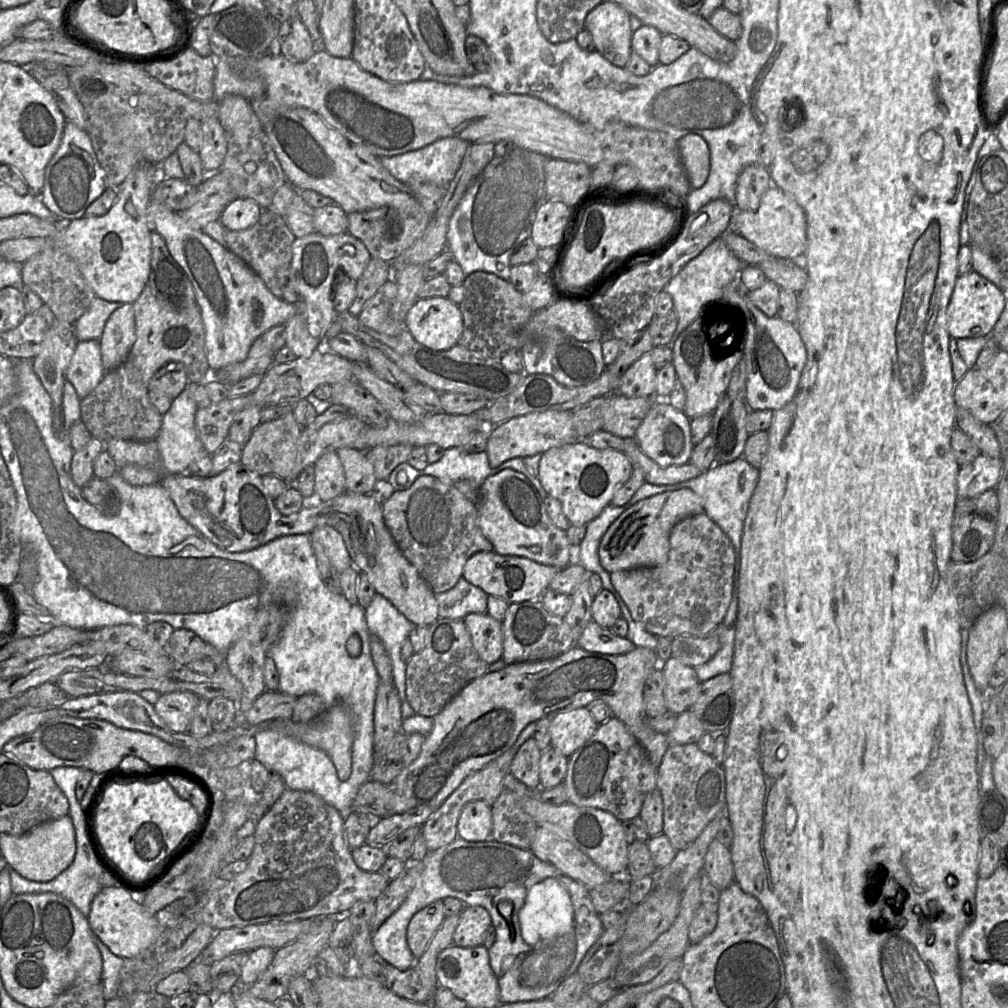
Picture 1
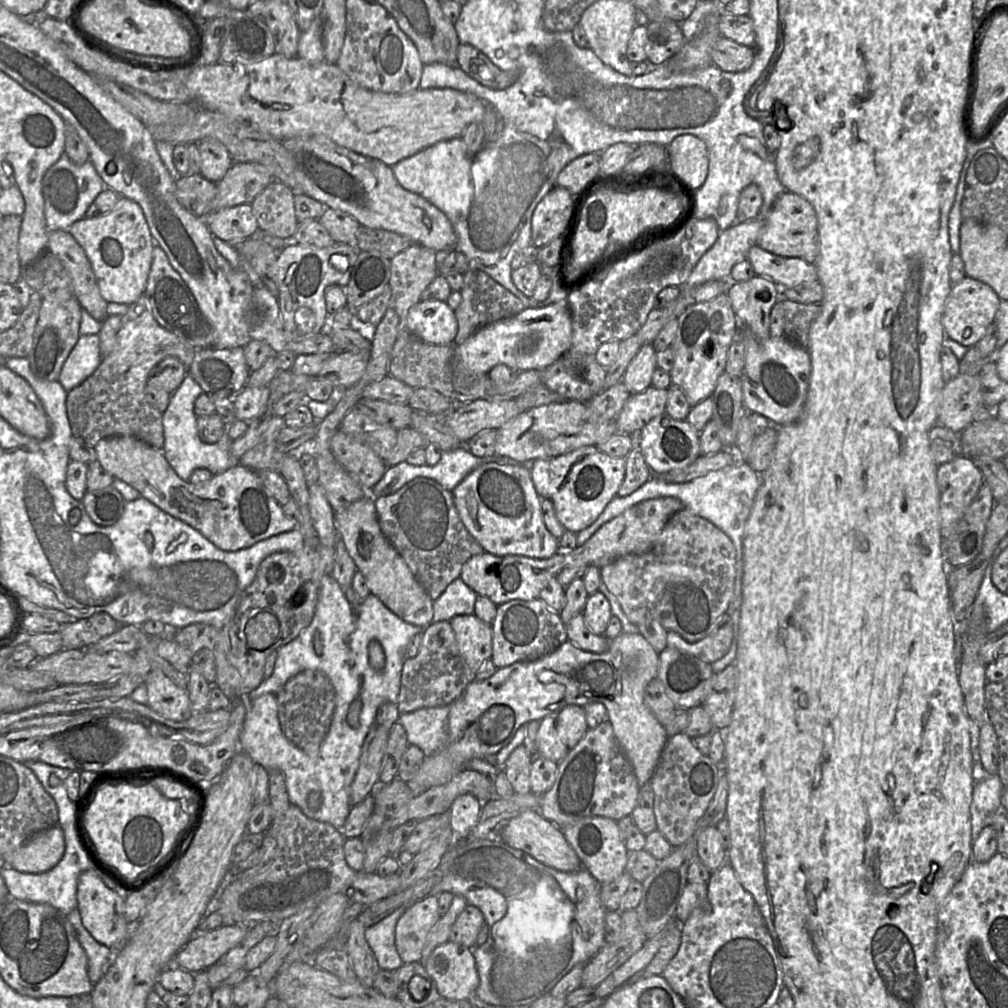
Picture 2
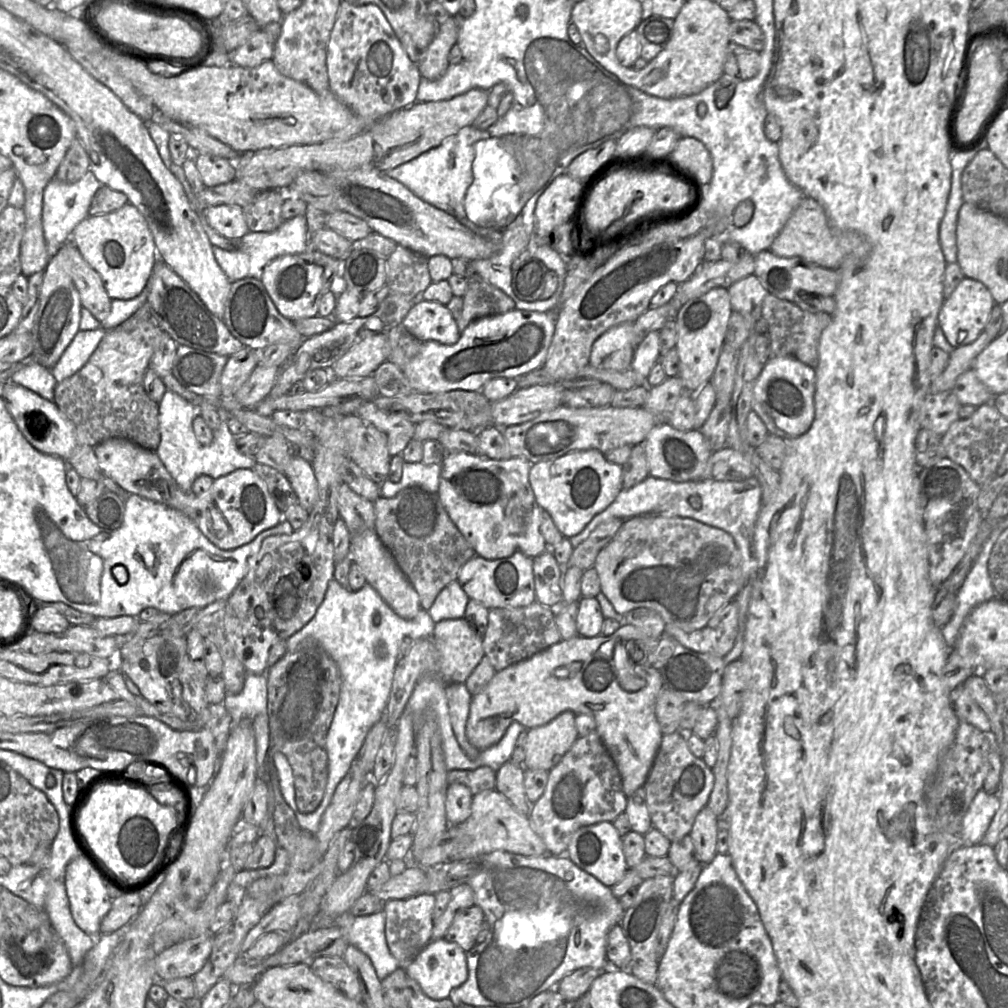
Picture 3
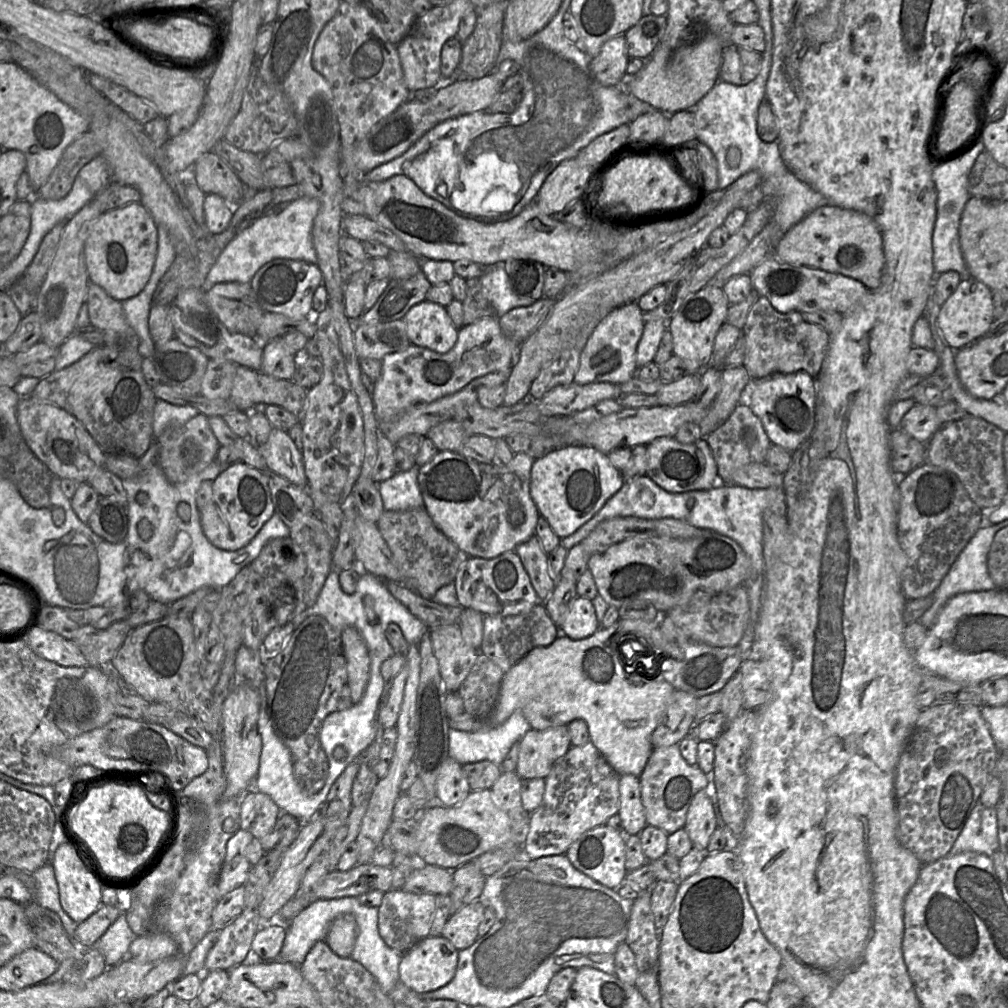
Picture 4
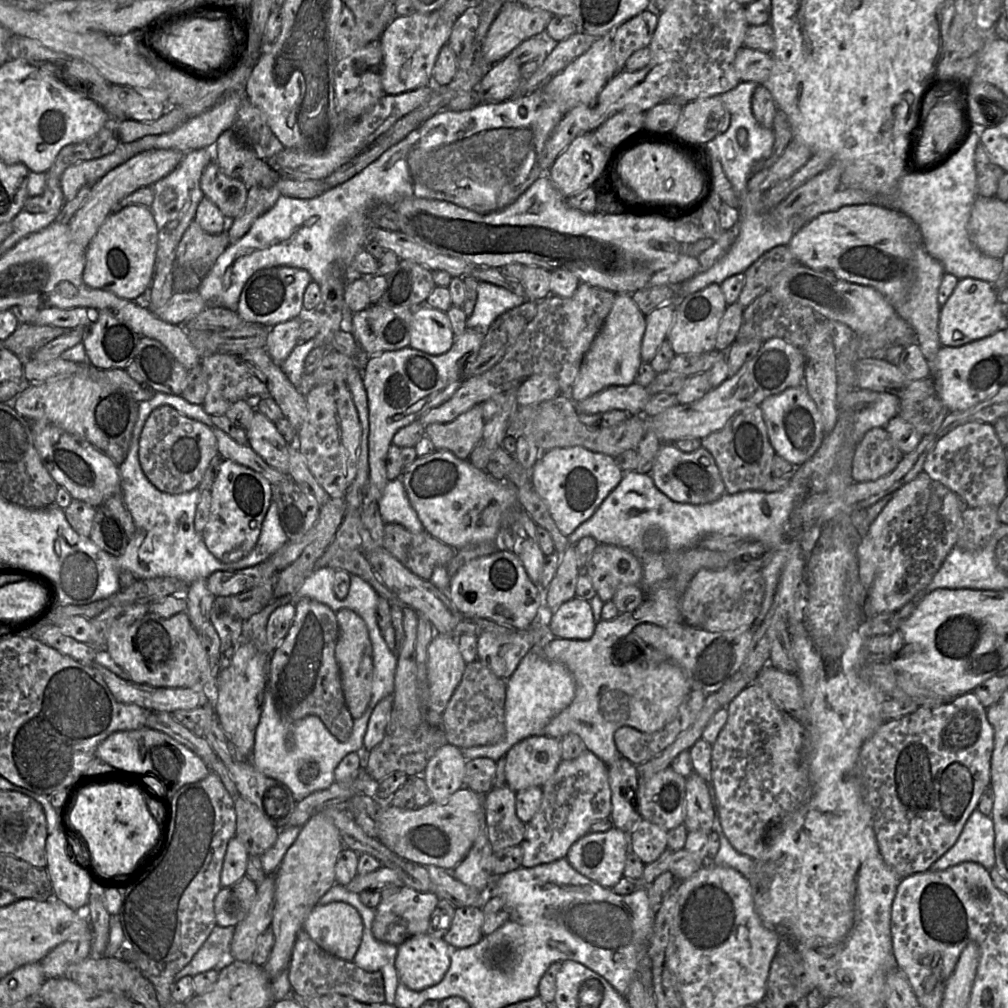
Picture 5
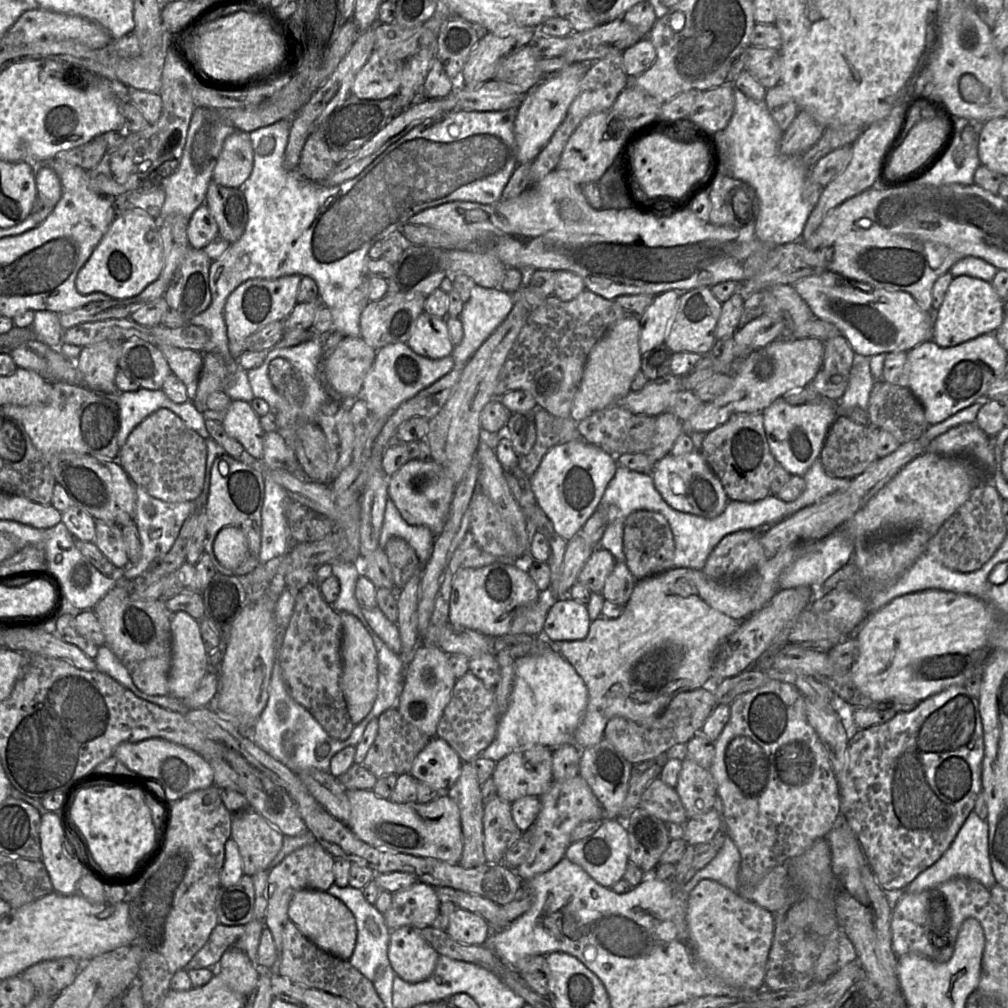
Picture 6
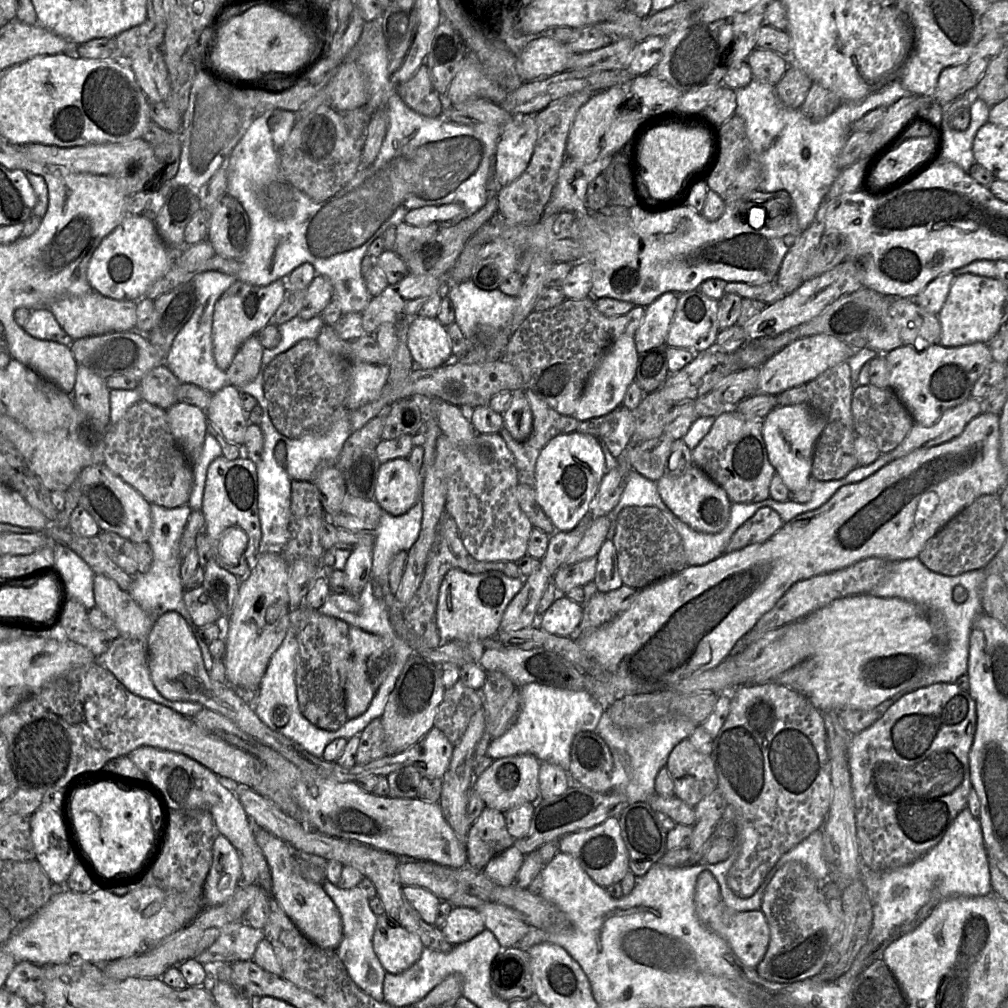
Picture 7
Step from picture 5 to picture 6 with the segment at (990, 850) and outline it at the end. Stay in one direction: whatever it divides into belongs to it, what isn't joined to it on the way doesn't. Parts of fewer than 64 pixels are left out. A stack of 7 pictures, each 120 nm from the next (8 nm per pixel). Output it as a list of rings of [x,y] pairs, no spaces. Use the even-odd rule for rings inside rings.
[[[972,811],[945,853],[934,864],[921,872],[902,892],[917,893],[957,877],[973,879],[986,888],[992,888],[996,881],[989,858],[988,833],[986,820],[980,819]]]

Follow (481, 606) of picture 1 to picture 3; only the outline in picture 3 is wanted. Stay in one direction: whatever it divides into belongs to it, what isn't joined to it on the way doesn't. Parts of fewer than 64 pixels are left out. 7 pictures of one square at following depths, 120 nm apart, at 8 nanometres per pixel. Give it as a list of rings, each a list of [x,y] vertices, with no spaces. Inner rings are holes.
[[[455,580],[441,590],[428,612],[435,624],[441,620],[460,619],[464,616],[469,600],[459,582]]]

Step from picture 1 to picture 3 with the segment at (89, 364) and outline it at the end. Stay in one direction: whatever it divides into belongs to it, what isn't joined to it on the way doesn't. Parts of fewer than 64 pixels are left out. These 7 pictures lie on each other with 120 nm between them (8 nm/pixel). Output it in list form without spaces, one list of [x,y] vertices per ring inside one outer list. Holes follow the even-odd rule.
[[[103,327],[77,332],[59,361],[50,369],[57,383],[75,374],[88,362],[105,333]]]

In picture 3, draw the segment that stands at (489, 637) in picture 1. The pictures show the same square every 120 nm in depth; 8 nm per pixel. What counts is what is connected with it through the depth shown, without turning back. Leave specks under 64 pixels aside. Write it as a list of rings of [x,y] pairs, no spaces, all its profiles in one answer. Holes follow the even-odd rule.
[[[460,618],[437,622],[432,639],[440,654],[439,674],[443,681],[465,683],[484,656],[482,636]]]

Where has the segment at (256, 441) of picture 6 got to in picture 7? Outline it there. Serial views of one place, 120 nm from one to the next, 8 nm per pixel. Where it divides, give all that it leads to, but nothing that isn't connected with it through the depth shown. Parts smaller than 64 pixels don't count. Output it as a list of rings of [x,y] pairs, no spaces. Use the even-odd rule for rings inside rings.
[[[233,385],[224,386],[212,394],[205,413],[208,422],[214,423],[229,441],[242,447],[250,422],[241,406],[240,393]]]

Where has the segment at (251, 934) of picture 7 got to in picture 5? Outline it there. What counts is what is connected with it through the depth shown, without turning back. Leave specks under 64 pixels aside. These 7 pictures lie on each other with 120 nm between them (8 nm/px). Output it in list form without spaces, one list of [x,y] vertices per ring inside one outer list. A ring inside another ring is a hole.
[[[216,926],[201,948],[194,955],[188,965],[186,965],[174,978],[174,983],[183,977],[191,976],[194,977],[197,974],[215,969],[218,964],[223,964],[229,953],[230,944],[233,939],[235,928],[233,927],[221,927]]]

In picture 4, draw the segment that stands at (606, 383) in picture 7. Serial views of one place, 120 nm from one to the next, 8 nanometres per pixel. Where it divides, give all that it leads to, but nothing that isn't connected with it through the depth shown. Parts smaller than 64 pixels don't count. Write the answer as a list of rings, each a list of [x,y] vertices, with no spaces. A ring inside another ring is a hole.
[[[637,302],[612,310],[597,325],[580,355],[573,382],[580,385],[597,382],[622,384],[636,376],[637,346],[644,329],[644,312]]]

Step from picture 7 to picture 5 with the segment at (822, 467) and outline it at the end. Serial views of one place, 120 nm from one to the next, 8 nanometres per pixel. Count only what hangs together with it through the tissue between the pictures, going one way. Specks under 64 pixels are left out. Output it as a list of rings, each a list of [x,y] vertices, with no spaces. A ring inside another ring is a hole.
[[[884,427],[871,428],[855,446],[853,481],[873,481],[890,473],[903,456]]]

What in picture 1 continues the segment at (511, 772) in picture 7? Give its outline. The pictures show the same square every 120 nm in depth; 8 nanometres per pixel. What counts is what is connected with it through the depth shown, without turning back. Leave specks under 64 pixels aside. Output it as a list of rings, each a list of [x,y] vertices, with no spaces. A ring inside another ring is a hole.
[[[587,707],[558,713],[551,718],[550,746],[569,758],[593,736],[598,726]]]

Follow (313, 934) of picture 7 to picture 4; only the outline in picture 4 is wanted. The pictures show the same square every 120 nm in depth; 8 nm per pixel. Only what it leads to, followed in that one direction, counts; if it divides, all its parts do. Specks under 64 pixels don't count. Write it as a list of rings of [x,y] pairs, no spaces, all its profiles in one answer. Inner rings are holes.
[[[342,914],[331,923],[325,942],[338,956],[349,958],[358,935],[357,922],[353,915]]]

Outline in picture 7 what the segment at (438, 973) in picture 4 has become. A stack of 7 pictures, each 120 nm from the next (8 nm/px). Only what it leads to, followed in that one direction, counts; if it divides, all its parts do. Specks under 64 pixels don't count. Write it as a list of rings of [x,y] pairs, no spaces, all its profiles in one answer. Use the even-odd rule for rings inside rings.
[[[386,913],[377,916],[372,939],[373,950],[386,972],[399,974],[418,961],[423,951],[420,938],[390,919]]]

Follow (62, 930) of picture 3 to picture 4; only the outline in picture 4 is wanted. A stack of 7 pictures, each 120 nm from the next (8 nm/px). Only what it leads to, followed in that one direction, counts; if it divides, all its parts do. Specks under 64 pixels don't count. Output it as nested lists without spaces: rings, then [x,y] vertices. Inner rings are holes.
[[[47,862],[35,870],[33,876],[36,882],[35,898],[33,901],[56,913],[61,920],[65,932],[74,940],[78,923],[65,912],[60,904],[58,884],[52,864]]]

